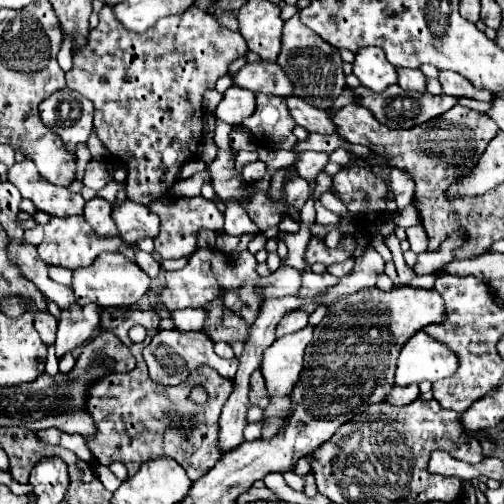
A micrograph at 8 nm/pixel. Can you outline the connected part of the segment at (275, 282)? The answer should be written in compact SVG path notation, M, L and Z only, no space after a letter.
M279 267L275 273L257 281L257 293L263 299L279 299L285 295L297 295L301 287L301 271L293 267Z

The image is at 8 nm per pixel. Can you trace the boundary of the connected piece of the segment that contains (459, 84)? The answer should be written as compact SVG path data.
M441 71L439 81L443 85L443 93L453 95L453 97L469 97L469 99L477 99L477 101L491 101L493 93L483 91L483 89L475 89L465 77L453 73L453 71Z

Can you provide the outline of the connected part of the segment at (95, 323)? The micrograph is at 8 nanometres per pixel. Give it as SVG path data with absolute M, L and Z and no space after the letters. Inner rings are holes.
M69 305L69 309L61 311L59 331L55 341L57 359L75 351L79 345L95 337L99 331L99 307L97 305Z

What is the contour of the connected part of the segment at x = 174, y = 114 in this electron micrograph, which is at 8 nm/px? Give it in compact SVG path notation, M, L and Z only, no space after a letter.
M105 5L101 11L99 11L99 25L95 29L91 29L91 35L89 35L89 43L73 53L73 69L69 73L65 73L67 77L67 87L81 93L83 97L91 99L93 105L95 105L95 129L97 129L97 135L101 139L101 143L105 145L105 149L109 151L109 155L123 163L125 165L125 171L127 171L127 199L131 201L137 201L141 205L151 205L153 201L177 201L175 195L169 193L169 187L175 185L179 179L181 179L181 167L183 163L195 159L197 155L197 145L201 143L203 139L203 93L207 89L215 89L215 81L223 75L227 75L227 67L243 57L247 53L247 45L245 45L245 39L241 37L241 33L233 33L233 31L227 31L227 29L221 29L215 15L207 13L207 11L201 11L197 7L193 9L187 9L181 17L165 17L161 21L157 21L157 25L153 25L153 29L147 29L145 33L129 33L129 29L125 29L115 17L113 17L113 9L109 5Z

